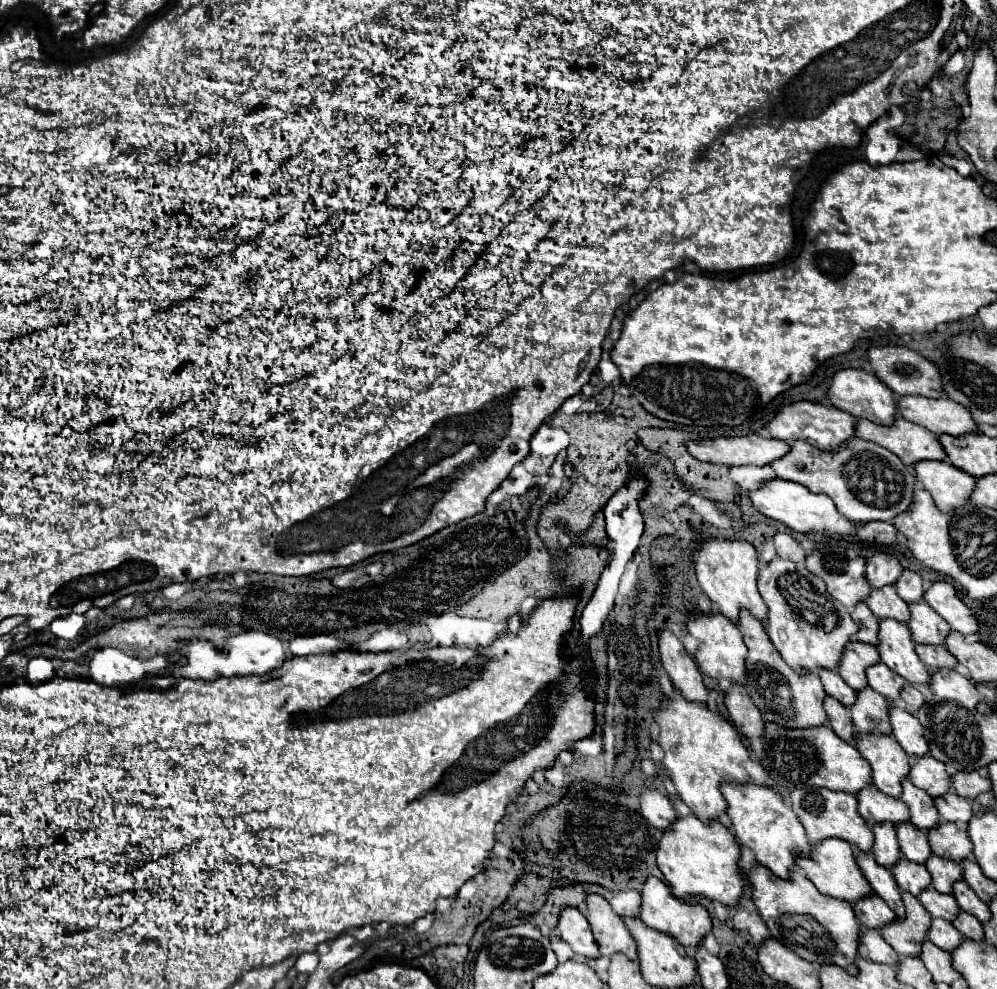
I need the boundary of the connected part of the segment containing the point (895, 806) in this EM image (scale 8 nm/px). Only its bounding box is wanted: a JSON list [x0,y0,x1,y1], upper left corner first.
[855,784,909,826]

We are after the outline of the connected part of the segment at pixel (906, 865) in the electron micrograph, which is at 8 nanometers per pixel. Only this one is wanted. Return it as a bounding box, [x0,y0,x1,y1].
[891,858,931,896]

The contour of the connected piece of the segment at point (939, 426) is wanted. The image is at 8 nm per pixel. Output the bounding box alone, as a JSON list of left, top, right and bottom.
[897,396,977,436]

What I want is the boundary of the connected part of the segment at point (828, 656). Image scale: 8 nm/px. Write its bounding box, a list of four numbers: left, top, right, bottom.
[757,558,857,672]

